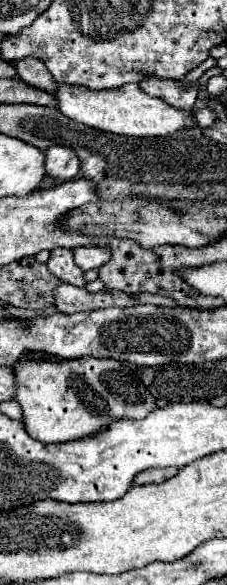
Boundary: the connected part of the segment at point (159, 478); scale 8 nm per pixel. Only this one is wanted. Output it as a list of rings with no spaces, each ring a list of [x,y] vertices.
[[[170,468],[170,470],[146,470],[142,474],[138,474],[134,480],[136,484],[154,484],[154,482],[164,482],[168,478],[172,478],[178,470]]]

